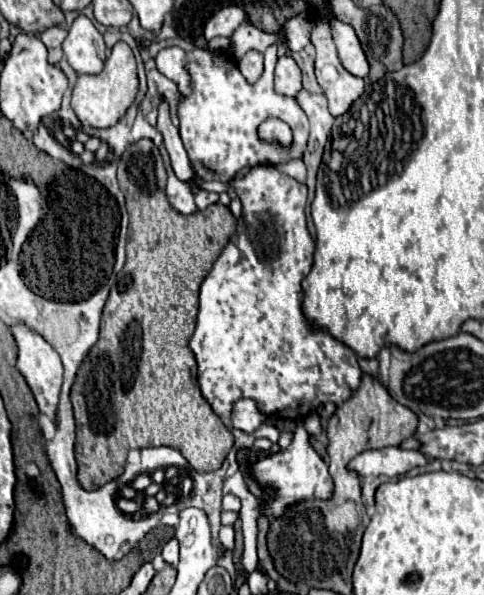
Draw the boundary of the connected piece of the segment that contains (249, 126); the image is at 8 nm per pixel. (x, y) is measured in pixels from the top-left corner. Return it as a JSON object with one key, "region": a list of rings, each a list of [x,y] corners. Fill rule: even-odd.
{"region":[[[275,43],[265,51],[265,71],[261,75],[261,79],[255,85],[249,85],[247,79],[241,75],[241,71],[237,69],[235,61],[225,55],[225,53],[213,53],[207,49],[193,49],[187,53],[187,61],[189,61],[189,73],[193,79],[193,93],[189,97],[179,97],[179,133],[183,135],[183,145],[189,153],[189,161],[193,171],[207,179],[207,181],[223,181],[229,183],[237,171],[245,169],[245,167],[253,167],[253,165],[275,165],[279,161],[285,159],[293,159],[293,157],[301,157],[303,149],[307,145],[307,135],[309,135],[309,121],[303,113],[303,109],[297,105],[295,99],[291,97],[279,97],[273,91],[273,73],[275,73],[275,59],[277,59],[277,47],[281,45]],[[267,117],[279,117],[283,121],[287,121],[287,125],[291,125],[293,131],[293,141],[291,145],[287,145],[287,149],[281,149],[281,145],[277,147],[273,141],[259,141],[257,129],[263,121],[267,121]]]}

